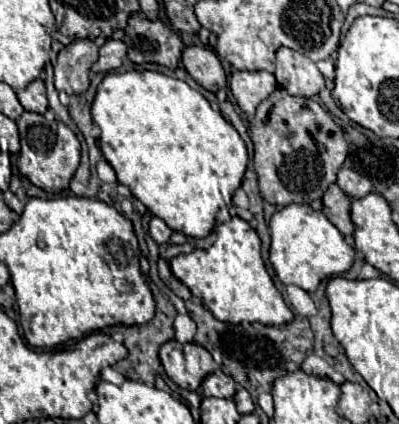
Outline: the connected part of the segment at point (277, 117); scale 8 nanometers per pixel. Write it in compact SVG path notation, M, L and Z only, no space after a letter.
M276 88L260 102L250 120L250 136L260 196L274 206L292 202L310 204L312 200L322 198L326 188L336 182L336 174L348 156L344 132L332 116L318 102L290 96L282 88Z

